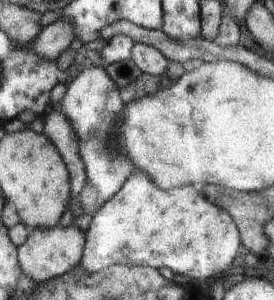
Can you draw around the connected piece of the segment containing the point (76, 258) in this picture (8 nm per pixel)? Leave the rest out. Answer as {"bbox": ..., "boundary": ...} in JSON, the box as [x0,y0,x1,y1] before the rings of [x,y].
{"bbox":[18,225,85,284],"boundary":[[[59,225],[49,230],[29,230],[27,240],[18,246],[24,275],[30,277],[34,284],[41,284],[68,274],[80,265],[84,257],[85,238],[85,233],[72,225],[65,228]]]}

